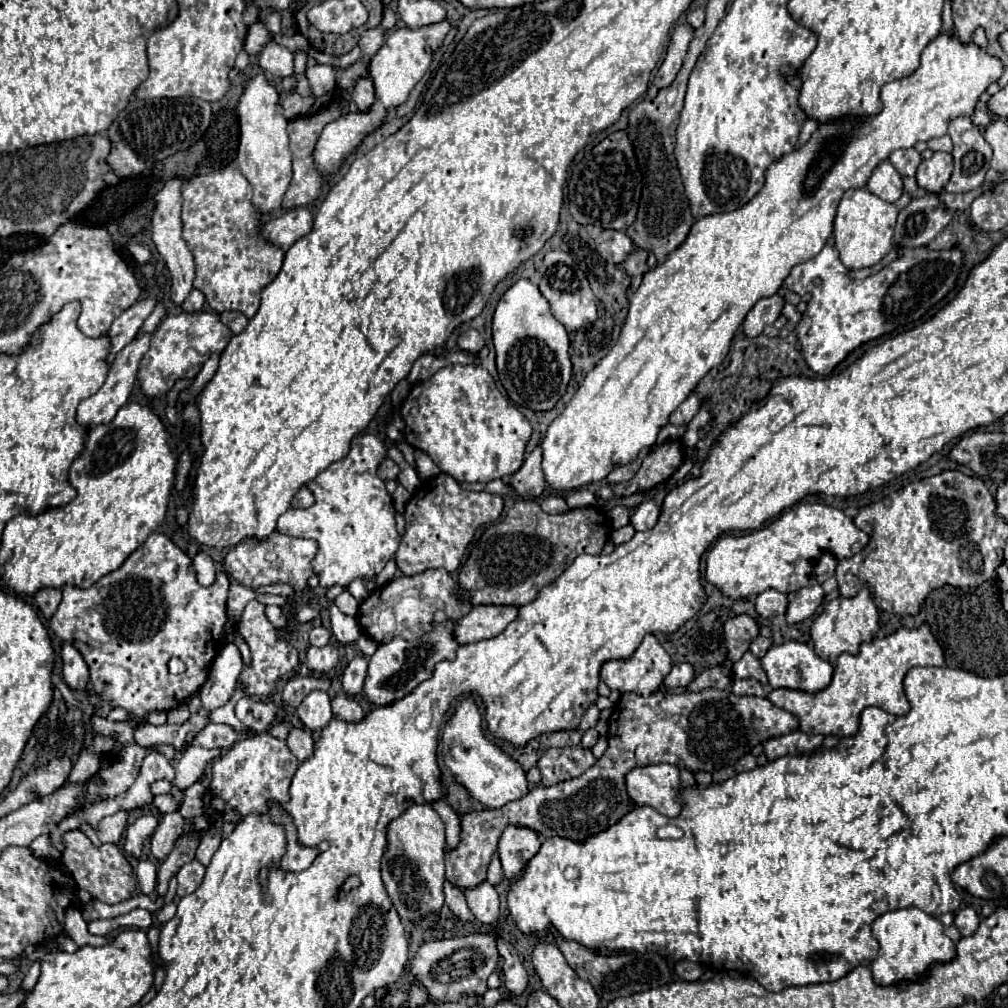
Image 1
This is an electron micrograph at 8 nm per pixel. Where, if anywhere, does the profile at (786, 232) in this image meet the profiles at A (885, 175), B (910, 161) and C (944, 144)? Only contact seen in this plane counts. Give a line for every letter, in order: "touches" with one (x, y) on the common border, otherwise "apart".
A: touches (874, 169)
B: touches (898, 149)
C: touches (936, 137)

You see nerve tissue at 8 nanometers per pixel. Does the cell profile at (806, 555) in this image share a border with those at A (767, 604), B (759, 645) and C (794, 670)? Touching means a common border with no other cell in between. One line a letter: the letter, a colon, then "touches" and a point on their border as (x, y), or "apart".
A: touches (768, 589)
B: apart
C: apart

